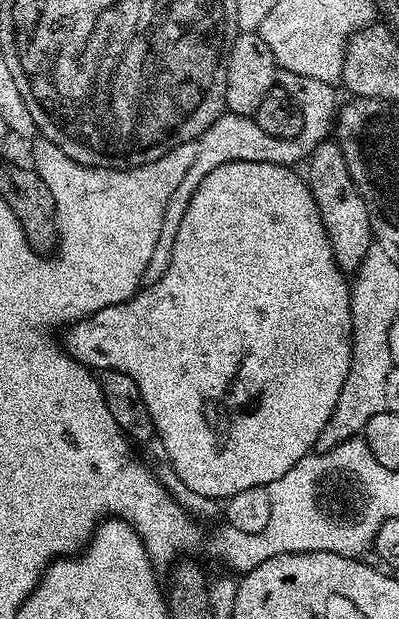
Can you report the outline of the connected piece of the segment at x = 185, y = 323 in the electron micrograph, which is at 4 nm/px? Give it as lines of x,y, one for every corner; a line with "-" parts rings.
233,160
224,166
216,166
216,170
209,172
200,186
196,186
188,202
188,210
184,210
184,218
180,218
180,230
176,230
164,278
145,285
123,304
108,306
84,320
77,320
64,332
64,351
67,356
73,356
91,370
120,370
128,374
136,386
140,386
144,406
148,406
148,414
152,414
157,443
162,443
170,459
169,467
180,478
180,482
188,486
188,490
215,502
225,501
232,494
240,494
240,490
252,490
252,486
267,487
276,482
276,478
284,478
284,474
288,474
288,470
292,470
300,458
310,455
314,451
316,438
320,438
320,430
324,430
328,418
332,418
332,410
348,378
354,345
350,313
352,284
332,254
330,239
324,230
320,210
316,210
309,186
299,173
297,176
294,172
297,171
293,167
268,162

